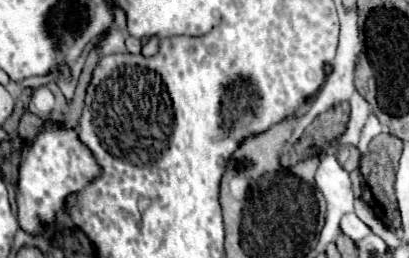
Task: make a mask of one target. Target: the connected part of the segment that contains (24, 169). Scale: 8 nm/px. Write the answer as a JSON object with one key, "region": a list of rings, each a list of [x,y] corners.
{"region":[[[57,122],[47,124],[45,130],[35,138],[29,146],[27,156],[19,166],[19,188],[17,188],[17,204],[19,204],[19,226],[29,234],[39,234],[41,222],[55,222],[55,212],[65,210],[65,196],[87,186],[95,176],[99,176],[101,168],[93,154],[79,142],[75,130],[65,130]]]}

